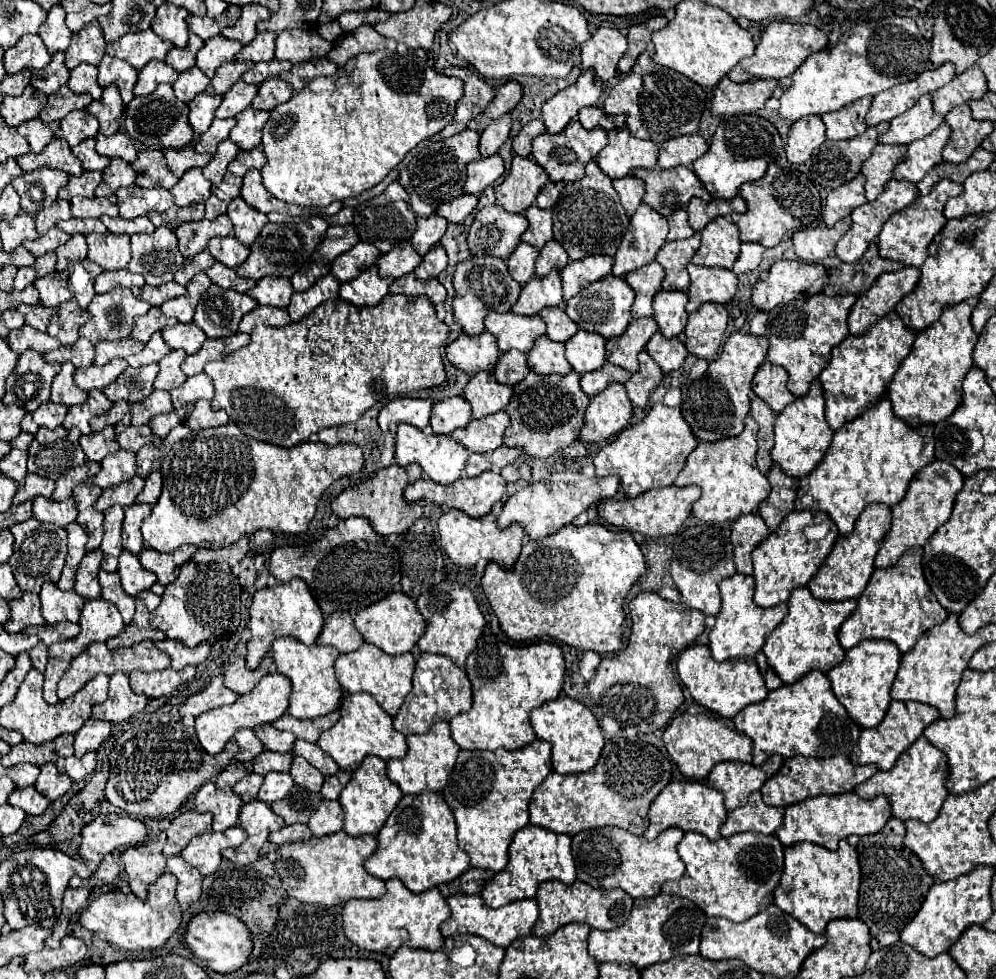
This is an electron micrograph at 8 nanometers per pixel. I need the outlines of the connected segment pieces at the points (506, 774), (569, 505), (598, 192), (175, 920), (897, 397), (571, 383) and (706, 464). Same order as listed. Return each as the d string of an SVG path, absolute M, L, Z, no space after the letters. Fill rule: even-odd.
M539 738L517 750L459 752L457 764L443 788L443 796L457 820L459 846L471 856L473 868L501 872L507 866L507 850L515 832L529 824L529 798L549 772L551 744Z
M557 472L549 480L539 480L535 484L529 484L525 490L513 494L505 506L501 516L497 518L499 526L505 528L511 522L519 522L525 526L525 532L531 540L551 536L559 532L565 524L569 524L573 518L577 518L585 508L589 508L597 500L613 498L615 492L621 486L619 476L605 476L605 478L587 478L585 474L569 474L569 472Z
M591 160L587 172L579 182L567 182L557 204L553 206L553 234L555 240L567 250L571 260L593 254L615 256L623 234L629 230L629 216L625 214L619 194L611 186L611 178Z
M171 872L159 876L147 894L145 900L137 898L133 892L113 890L95 898L87 910L81 912L81 926L95 932L105 934L105 940L121 950L155 950L161 948L169 936L181 926L181 906L175 898L177 878Z
M969 298L955 306L947 306L937 322L917 332L915 342L907 358L897 368L887 396L893 404L893 412L909 420L909 424L939 422L953 414L961 402L961 382L973 364L973 348L977 342L977 332L971 326L971 312L979 300Z
M575 370L565 376L541 376L529 372L527 378L517 382L513 386L511 402L505 408L511 418L511 426L503 434L503 444L519 446L533 458L547 458L577 440L583 428L585 408L589 406L589 396L581 390L579 378L581 376Z
M747 416L745 430L739 436L717 442L699 442L697 448L689 454L683 470L675 478L675 486L697 484L701 488L701 498L693 506L693 514L701 522L725 522L735 520L743 514L751 514L769 496L771 484L755 464L755 438L757 422L751 416Z

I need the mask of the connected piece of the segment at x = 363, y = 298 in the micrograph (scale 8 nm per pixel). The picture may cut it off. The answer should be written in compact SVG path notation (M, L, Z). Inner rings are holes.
M369 266L351 282L343 282L339 296L355 306L375 306L383 300L385 294L389 294L389 282L387 278L381 278L377 272L377 266Z

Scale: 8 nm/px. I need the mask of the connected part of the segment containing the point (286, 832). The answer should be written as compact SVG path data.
M291 824L283 826L277 832L271 832L269 842L271 844L285 844L285 842L297 842L297 840L309 840L313 834L307 824Z

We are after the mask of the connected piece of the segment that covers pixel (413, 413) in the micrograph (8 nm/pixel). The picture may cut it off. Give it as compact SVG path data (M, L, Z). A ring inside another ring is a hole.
M395 398L379 412L379 426L387 432L391 422L407 422L423 430L429 426L431 406L431 398Z

